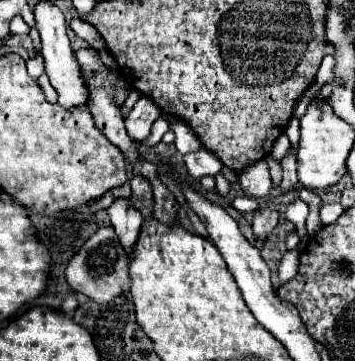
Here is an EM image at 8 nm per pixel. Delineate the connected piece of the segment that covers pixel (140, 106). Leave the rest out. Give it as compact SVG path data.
M142 96L139 101L136 102L131 112L129 112L127 116L123 116L127 134L129 134L133 140L143 140L143 138L147 138L153 122L161 115L160 108L153 101L148 100L151 100L151 98Z

